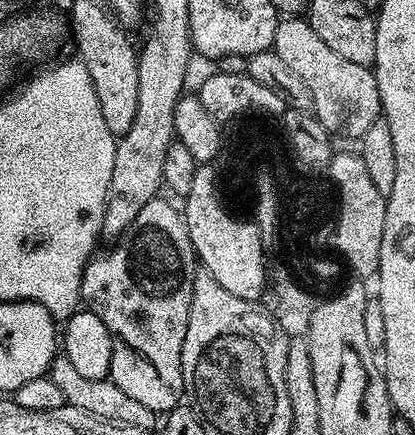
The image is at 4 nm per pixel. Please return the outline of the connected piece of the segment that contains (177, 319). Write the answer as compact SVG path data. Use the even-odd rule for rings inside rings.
M156 196L141 208L141 212L137 212L137 220L129 224L127 231L119 235L112 246L115 246L112 250L96 253L87 263L79 296L84 307L101 316L101 324L109 328L115 340L110 381L115 382L125 396L138 400L145 404L145 408L163 416L185 398L181 348L185 344L185 328L189 324L189 304L193 300L193 280L197 269L193 240L189 240L189 228L182 213Z

